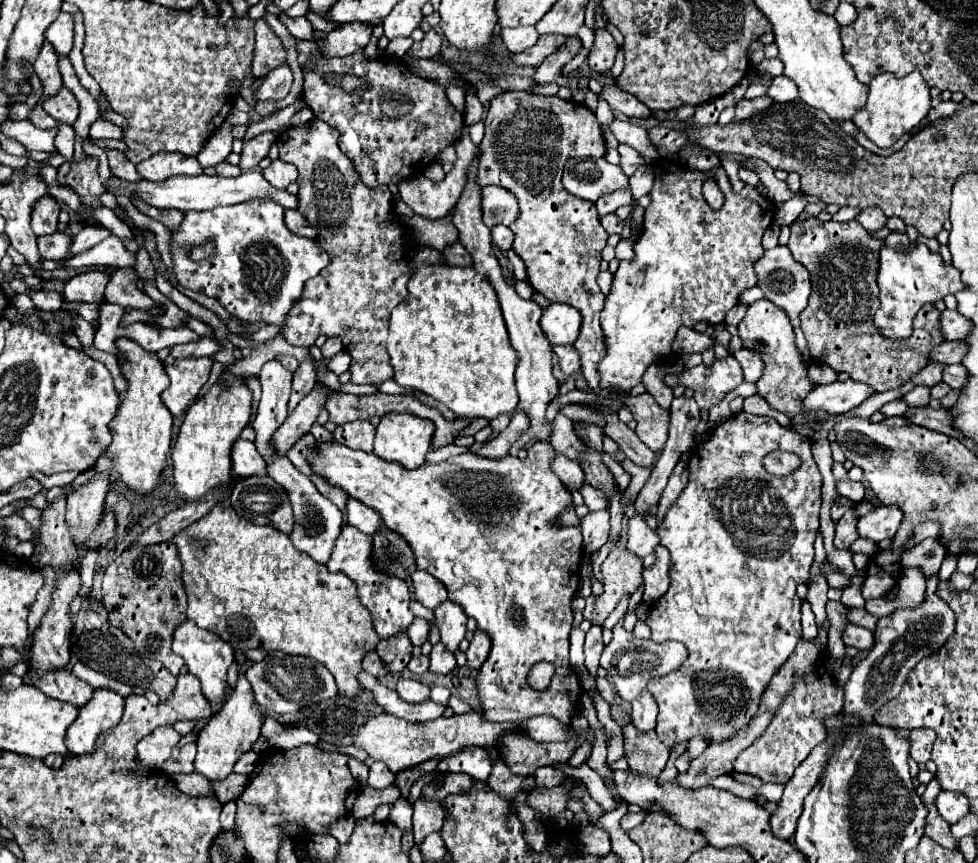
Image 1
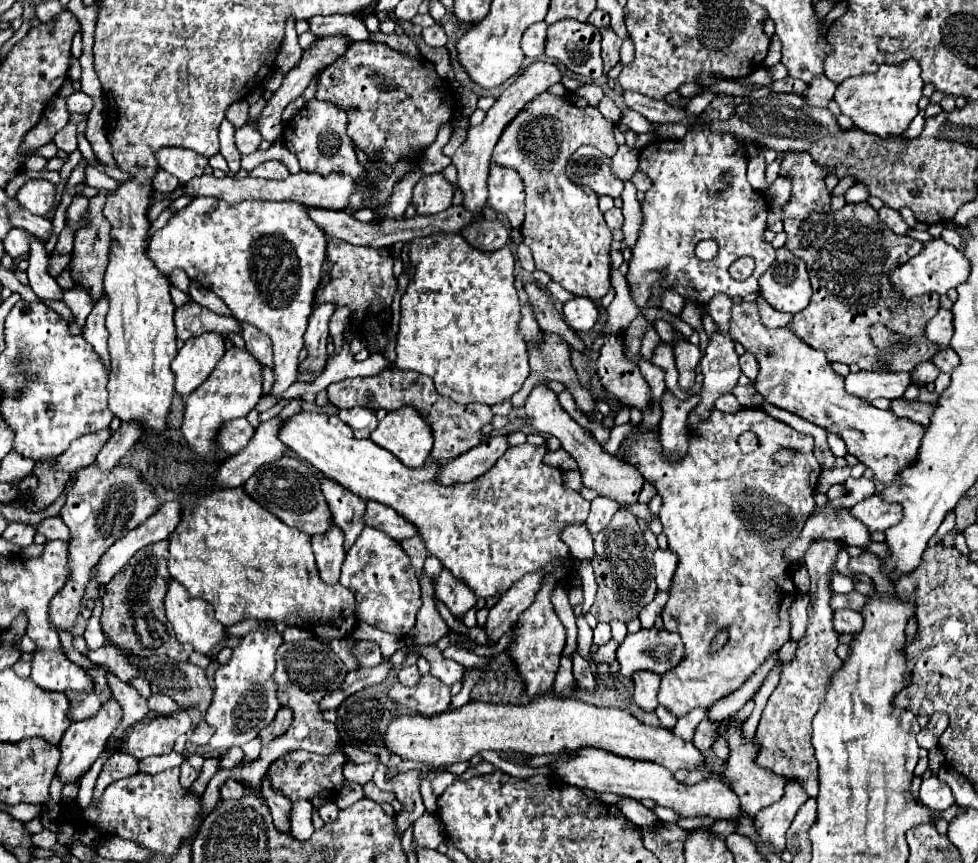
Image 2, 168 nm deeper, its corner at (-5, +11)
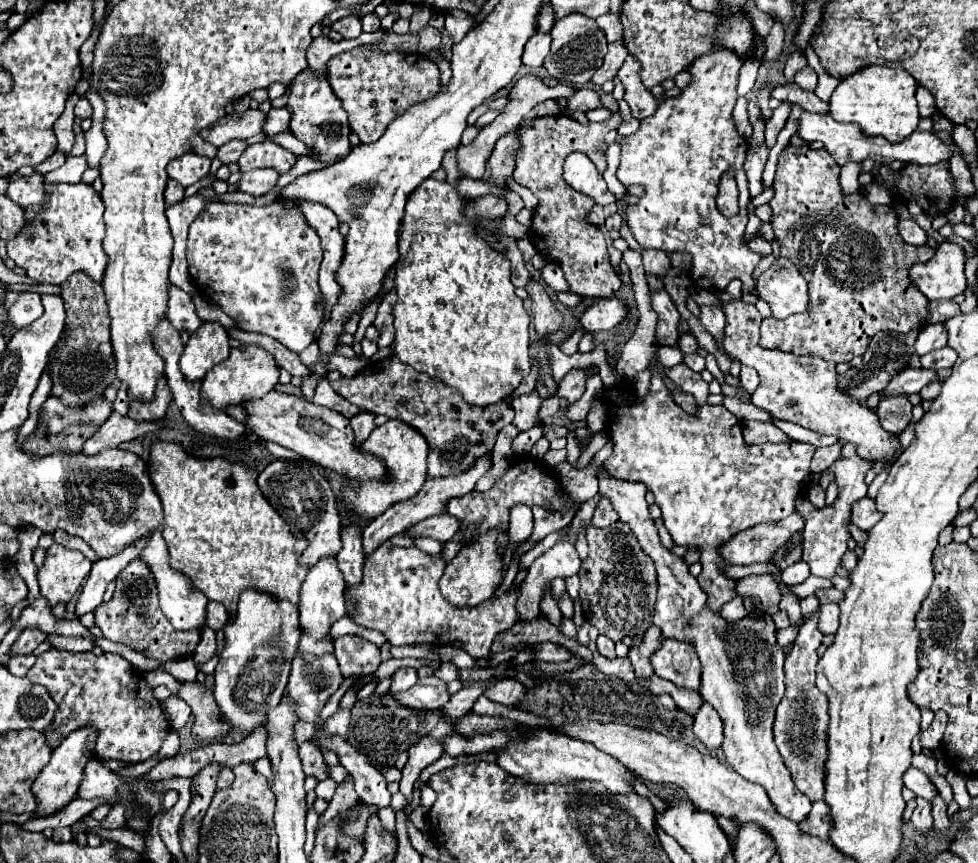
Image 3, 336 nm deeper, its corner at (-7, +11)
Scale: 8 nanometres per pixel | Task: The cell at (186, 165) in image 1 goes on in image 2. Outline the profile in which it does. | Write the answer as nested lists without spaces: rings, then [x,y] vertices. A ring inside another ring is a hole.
[[[160,148],[156,152],[156,160],[158,166],[166,172],[170,172],[172,176],[176,176],[182,184],[188,182],[190,178],[198,176],[204,172],[204,168],[208,166],[208,158],[202,154],[196,154],[194,150],[188,148]]]

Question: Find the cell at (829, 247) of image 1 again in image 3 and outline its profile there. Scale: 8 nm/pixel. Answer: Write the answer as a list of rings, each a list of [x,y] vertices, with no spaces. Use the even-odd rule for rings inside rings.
[[[786,146],[778,158],[774,178],[772,208],[772,230],[780,244],[780,256],[794,262],[798,272],[808,280],[810,304],[808,310],[784,320],[764,318],[760,328],[760,346],[768,350],[782,350],[804,356],[820,356],[832,362],[850,362],[854,356],[864,356],[866,348],[880,331],[906,333],[920,330],[926,324],[928,300],[910,282],[910,268],[918,262],[932,260],[930,246],[912,246],[900,240],[896,232],[898,214],[892,206],[874,206],[860,192],[844,194],[838,182],[840,166],[832,160],[826,150],[812,150],[808,146]]]

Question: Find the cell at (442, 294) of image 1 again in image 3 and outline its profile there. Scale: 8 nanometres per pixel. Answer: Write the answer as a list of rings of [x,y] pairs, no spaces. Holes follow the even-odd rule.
[[[424,180],[408,198],[400,232],[400,258],[396,262],[394,352],[400,362],[452,384],[474,406],[488,406],[508,398],[530,372],[528,326],[530,316],[510,282],[510,262],[492,250],[476,232],[476,224],[464,216],[464,202],[448,182]]]

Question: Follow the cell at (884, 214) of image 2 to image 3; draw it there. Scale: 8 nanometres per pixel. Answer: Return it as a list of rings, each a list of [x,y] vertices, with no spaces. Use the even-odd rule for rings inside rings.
[[[900,220],[898,230],[900,230],[900,236],[904,238],[904,242],[908,242],[908,244],[922,246],[928,242],[928,234],[914,220]]]

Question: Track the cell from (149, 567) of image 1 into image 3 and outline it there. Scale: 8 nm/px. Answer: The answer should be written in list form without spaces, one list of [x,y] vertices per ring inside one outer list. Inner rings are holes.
[[[132,560],[116,580],[116,590],[110,602],[102,602],[96,610],[96,626],[104,632],[104,636],[112,642],[122,642],[130,646],[136,652],[144,652],[150,658],[156,660],[176,660],[176,658],[188,658],[194,654],[200,632],[176,632],[168,620],[162,616],[158,608],[158,592],[156,582],[152,578],[152,572],[148,572],[148,566],[142,560]]]

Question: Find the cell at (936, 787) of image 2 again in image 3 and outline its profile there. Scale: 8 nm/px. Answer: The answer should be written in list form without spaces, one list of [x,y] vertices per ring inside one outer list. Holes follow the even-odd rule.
[[[912,766],[908,768],[908,772],[904,772],[904,786],[910,788],[916,796],[926,798],[926,800],[932,800],[936,796],[936,788],[930,782],[930,778],[922,770],[912,768]]]

